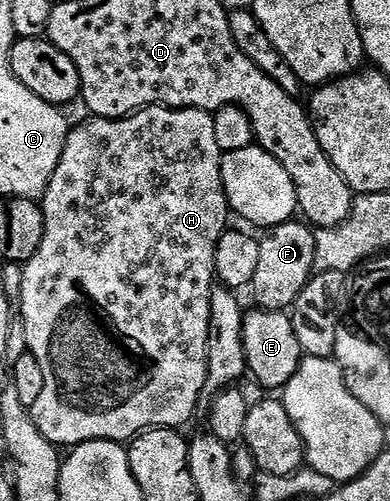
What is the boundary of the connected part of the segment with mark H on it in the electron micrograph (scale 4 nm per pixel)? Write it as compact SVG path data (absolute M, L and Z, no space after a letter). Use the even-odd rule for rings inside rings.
M155 107L153 109L142 109L138 113L133 113L131 117L121 117L119 121L94 117L83 125L75 124L71 128L70 134L66 137L66 146L60 155L60 163L48 183L46 193L40 202L42 214L44 215L44 239L40 239L40 247L32 259L28 259L22 266L22 299L20 302L20 329L26 332L25 348L36 359L40 359L40 367L44 367L44 391L40 399L30 410L36 427L40 427L40 435L48 439L53 445L59 447L73 447L82 445L85 441L117 441L119 443L129 442L140 433L147 429L168 429L171 427L182 427L185 421L190 421L194 417L194 412L198 409L198 400L203 400L206 391L206 376L208 375L208 351L210 349L210 297L215 291L216 274L214 271L214 260L216 259L216 247L220 239L226 234L228 222L231 220L232 210L226 192L224 191L224 179L222 178L222 148L220 143L216 143L216 127L211 114L202 109L168 109L165 107Z

